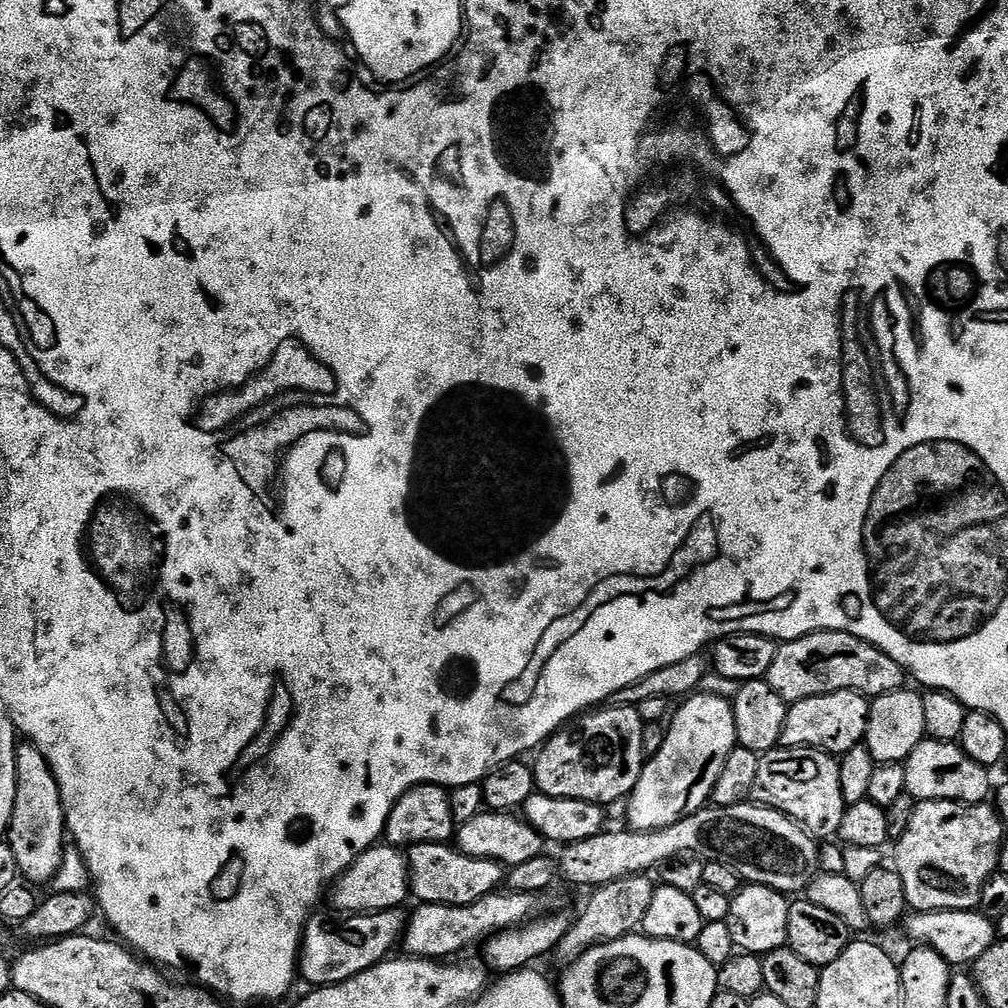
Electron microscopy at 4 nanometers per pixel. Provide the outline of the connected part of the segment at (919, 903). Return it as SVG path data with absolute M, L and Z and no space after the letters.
M922 800L896 844L894 867L906 886L909 909L916 912L949 912L979 909L982 890L1000 867L1000 848L1006 843L1006 829L991 803L962 804L959 800Z

